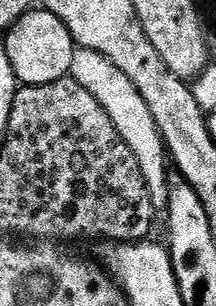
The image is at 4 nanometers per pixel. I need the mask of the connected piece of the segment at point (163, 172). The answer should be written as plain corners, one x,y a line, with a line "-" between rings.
86,48
74,49
69,76
70,79
79,82
106,110
108,117
111,118
115,128
119,131
120,137
127,143
127,146
131,147
131,152
135,155
139,170
143,174
144,181
147,182
154,211
164,211
168,204
168,153
165,142
155,126
154,118
151,117
150,110
142,95
135,89
130,79
105,56

